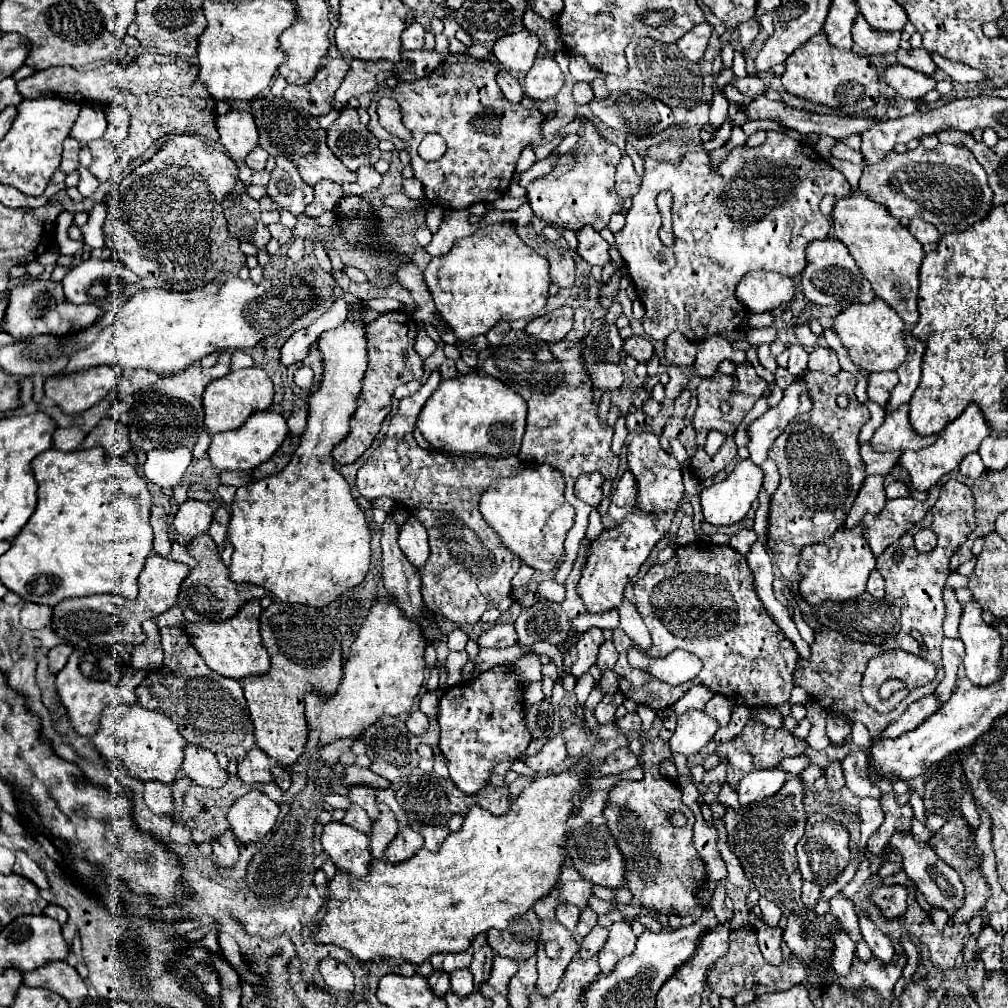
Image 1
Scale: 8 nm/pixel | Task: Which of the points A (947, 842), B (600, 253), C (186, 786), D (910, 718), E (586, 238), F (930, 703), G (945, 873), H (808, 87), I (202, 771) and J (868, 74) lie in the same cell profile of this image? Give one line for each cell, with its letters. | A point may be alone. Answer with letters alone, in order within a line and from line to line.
A
B E
C
D F
G
H J
I

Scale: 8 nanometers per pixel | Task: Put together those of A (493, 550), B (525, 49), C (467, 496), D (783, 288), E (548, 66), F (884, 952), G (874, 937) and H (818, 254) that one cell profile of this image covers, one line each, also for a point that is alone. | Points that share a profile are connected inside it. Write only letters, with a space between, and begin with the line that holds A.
A C
B
D
E
F G
H

